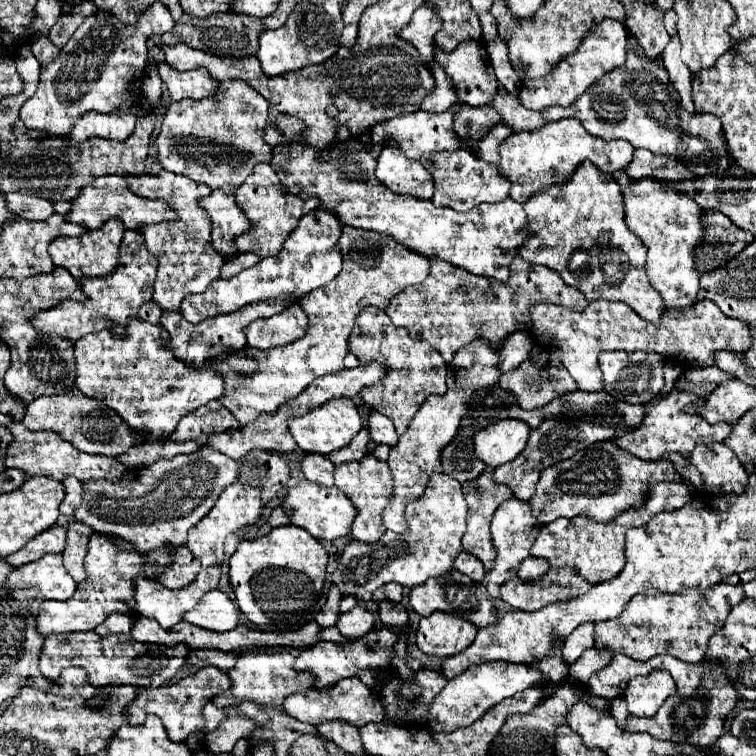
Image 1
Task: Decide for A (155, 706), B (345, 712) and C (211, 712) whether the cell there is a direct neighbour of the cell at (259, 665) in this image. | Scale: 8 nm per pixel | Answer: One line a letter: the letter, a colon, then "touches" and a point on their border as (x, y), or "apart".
A: touches (226, 689)
B: touches (294, 694)
C: touches (216, 706)

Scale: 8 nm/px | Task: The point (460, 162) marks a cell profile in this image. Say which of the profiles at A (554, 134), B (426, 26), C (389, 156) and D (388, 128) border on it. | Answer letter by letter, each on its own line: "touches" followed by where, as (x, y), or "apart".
A: touches (506, 177)
B: apart
C: touches (431, 177)
D: touches (442, 150)

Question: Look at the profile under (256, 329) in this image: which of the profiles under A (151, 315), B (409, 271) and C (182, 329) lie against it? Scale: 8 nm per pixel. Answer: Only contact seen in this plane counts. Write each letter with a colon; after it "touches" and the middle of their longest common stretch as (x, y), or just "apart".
A: apart
B: touches (289, 343)
C: touches (261, 318)

